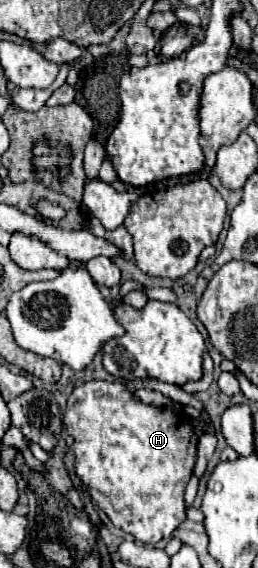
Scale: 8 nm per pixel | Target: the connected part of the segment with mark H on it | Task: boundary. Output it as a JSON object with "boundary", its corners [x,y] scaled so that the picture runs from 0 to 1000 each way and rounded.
{"boundary":[[[357,669],[287,683],[248,750],[287,771],[295,835],[434,923],[558,958],[667,944],[721,915],[713,863],[767,782],[721,729],[527,708],[473,673]]]}

